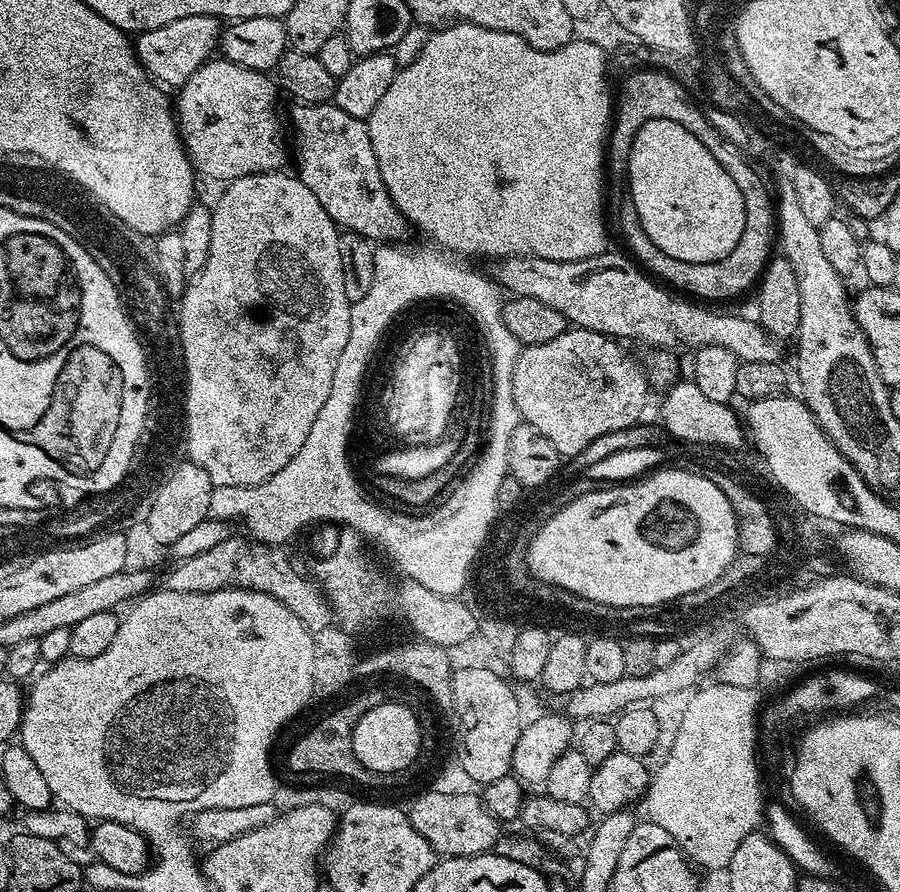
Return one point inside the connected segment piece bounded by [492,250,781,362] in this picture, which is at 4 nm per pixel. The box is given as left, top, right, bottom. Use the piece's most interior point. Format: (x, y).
(609, 293)

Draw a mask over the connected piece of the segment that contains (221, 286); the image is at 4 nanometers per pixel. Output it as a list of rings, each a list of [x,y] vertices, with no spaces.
[[[287,171],[278,172],[256,172],[252,176],[246,178],[238,178],[231,181],[227,185],[228,188],[220,196],[220,201],[214,204],[212,208],[212,233],[210,234],[210,258],[206,258],[206,266],[202,266],[202,270],[195,273],[191,277],[190,283],[185,287],[183,296],[179,297],[178,313],[184,318],[184,340],[188,349],[188,366],[191,373],[191,392],[188,394],[188,417],[191,419],[191,455],[190,458],[194,464],[202,466],[202,470],[206,470],[206,474],[210,474],[210,482],[218,488],[222,486],[254,486],[266,482],[274,474],[278,474],[278,470],[282,470],[282,466],[286,466],[286,462],[290,462],[290,458],[294,458],[294,454],[298,454],[298,450],[302,450],[302,442],[306,442],[306,438],[310,438],[310,429],[314,427],[314,422],[318,419],[319,412],[326,402],[326,397],[330,395],[330,386],[334,382],[334,370],[338,367],[338,357],[342,354],[342,350],[346,350],[346,342],[350,342],[350,314],[352,304],[346,298],[346,289],[342,283],[342,257],[338,250],[338,242],[340,241],[341,229],[336,227],[335,222],[330,218],[330,214],[326,214],[326,210],[322,210],[322,205],[318,203],[318,198],[314,198],[314,193],[301,182],[299,175],[291,174],[287,176]]]

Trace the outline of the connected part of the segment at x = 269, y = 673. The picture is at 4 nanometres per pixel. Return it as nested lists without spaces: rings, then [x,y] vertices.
[[[223,588],[217,592],[203,592],[202,594],[174,594],[163,590],[152,590],[143,598],[137,599],[131,605],[131,608],[132,613],[128,617],[125,615],[121,619],[118,626],[118,634],[114,637],[114,642],[110,642],[110,650],[98,654],[98,658],[86,658],[85,660],[65,658],[57,660],[49,667],[52,668],[49,672],[42,673],[43,671],[41,671],[35,677],[34,682],[36,682],[36,685],[33,686],[32,693],[27,693],[26,696],[24,715],[18,729],[18,740],[26,750],[26,754],[30,754],[30,758],[34,758],[34,763],[38,765],[38,770],[42,770],[42,778],[46,778],[46,786],[50,786],[53,797],[63,807],[69,808],[71,812],[82,814],[92,822],[113,820],[119,824],[124,824],[127,828],[135,830],[135,832],[141,832],[150,841],[153,849],[161,848],[164,852],[176,852],[179,850],[180,844],[172,837],[172,816],[180,816],[183,812],[191,814],[198,810],[214,810],[215,808],[229,808],[230,806],[258,806],[259,804],[269,803],[277,795],[275,790],[272,789],[272,778],[269,775],[268,768],[265,767],[265,748],[268,747],[269,736],[272,734],[273,728],[276,728],[276,725],[280,724],[281,720],[291,716],[292,712],[300,708],[305,697],[308,696],[309,677],[312,677],[312,646],[309,643],[306,629],[299,628],[298,618],[294,618],[294,614],[290,614],[290,610],[286,610],[286,606],[282,606],[282,602],[270,598],[270,594],[252,592],[249,588]]]

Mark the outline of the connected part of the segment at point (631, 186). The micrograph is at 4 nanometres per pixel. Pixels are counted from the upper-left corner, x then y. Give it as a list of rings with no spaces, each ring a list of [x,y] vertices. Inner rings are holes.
[[[647,121],[633,138],[628,158],[628,194],[634,198],[634,210],[642,230],[670,258],[682,258],[682,262],[714,262],[726,258],[738,246],[742,230],[746,226],[746,206],[734,178],[722,170],[718,158],[706,150],[706,146],[694,138],[685,126],[676,122]]]

